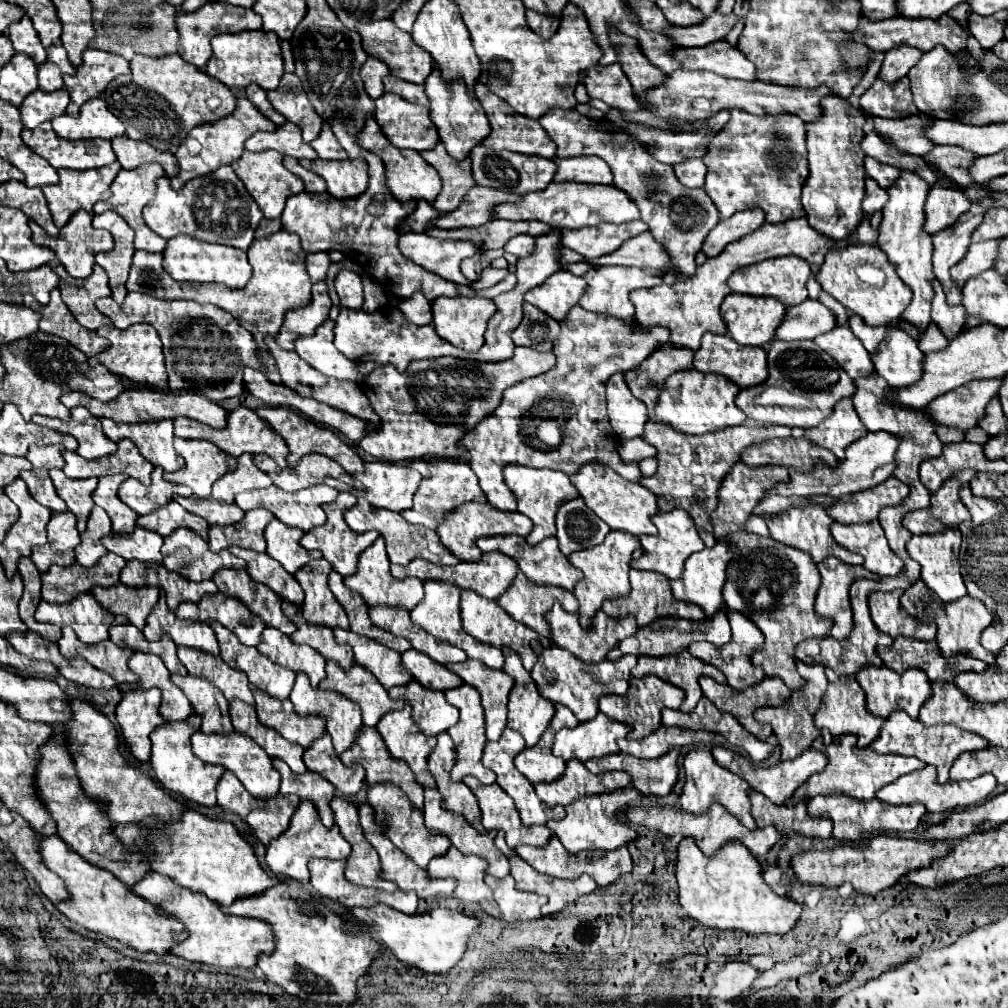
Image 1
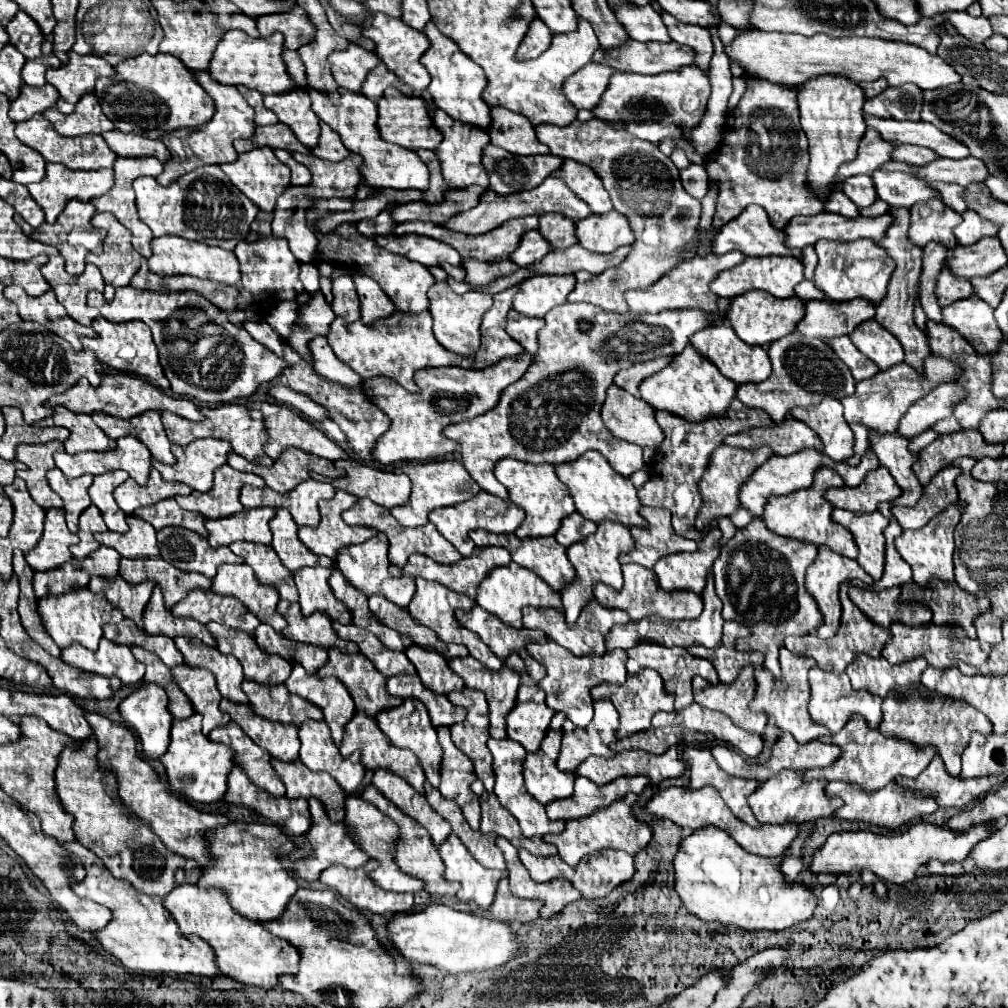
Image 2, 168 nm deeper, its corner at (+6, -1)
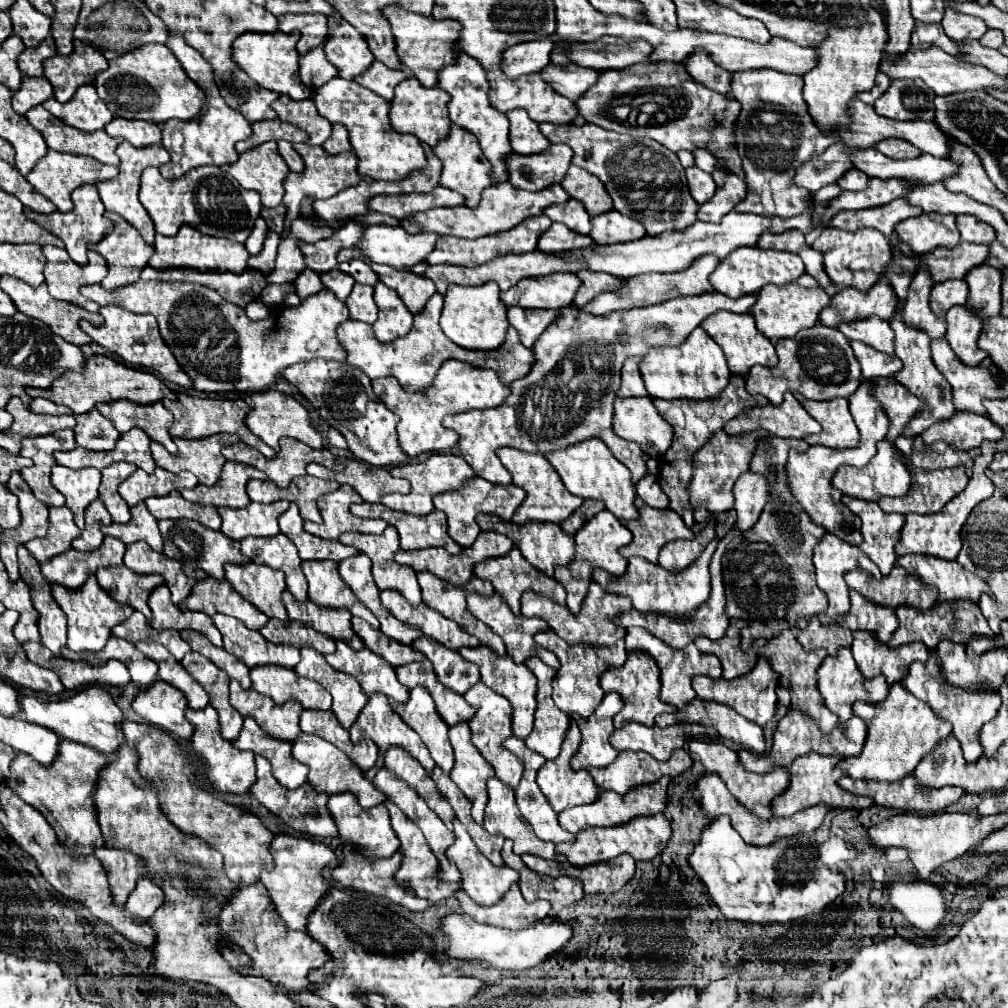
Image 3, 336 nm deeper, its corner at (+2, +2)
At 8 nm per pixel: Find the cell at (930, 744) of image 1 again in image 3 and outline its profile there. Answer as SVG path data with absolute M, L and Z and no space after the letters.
M936 650L928 652L928 660L926 662L912 662L910 664L910 672L908 676L902 680L902 684L922 702L930 704L932 710L936 710L936 714L948 722L952 722L954 726L954 736L958 738L958 742L962 744L962 752L964 758L968 762L974 762L982 756L984 748L980 744L980 728L994 720L1000 708L1000 696L996 690L992 690L990 686L976 686L974 690L966 690L960 686L950 684L944 676L942 676L942 666L940 660L936 656Z

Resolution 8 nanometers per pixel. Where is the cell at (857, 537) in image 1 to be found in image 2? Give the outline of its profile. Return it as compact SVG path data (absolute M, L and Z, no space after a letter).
M842 509L832 511L834 523L846 527L854 543L858 547L858 565L874 579L878 581L884 573L884 535L882 531L888 525L888 519L880 513L874 511L864 517L856 517L854 513L846 513Z

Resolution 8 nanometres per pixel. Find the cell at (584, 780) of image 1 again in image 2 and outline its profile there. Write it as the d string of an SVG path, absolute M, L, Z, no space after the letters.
M634 775L634 777L620 777L614 779L606 785L594 785L586 777L576 777L574 783L574 795L568 799L560 801L550 801L546 805L548 817L554 819L578 819L594 813L594 809L606 807L618 799L622 799L626 793L640 793L648 785L644 775Z

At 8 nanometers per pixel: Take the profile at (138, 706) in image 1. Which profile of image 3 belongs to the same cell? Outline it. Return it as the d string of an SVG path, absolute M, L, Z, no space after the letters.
M156 680L148 690L140 692L134 698L132 708L146 722L168 732L174 738L188 740L194 734L194 726L184 716L188 698L178 688L162 680Z

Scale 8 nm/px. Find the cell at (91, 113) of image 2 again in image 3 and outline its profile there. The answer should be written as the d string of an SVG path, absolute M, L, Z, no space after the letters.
M86 84L80 90L76 90L74 98L66 104L48 98L42 106L62 122L68 122L68 126L78 128L82 132L100 130L112 120L112 114L108 106L98 98L94 84Z

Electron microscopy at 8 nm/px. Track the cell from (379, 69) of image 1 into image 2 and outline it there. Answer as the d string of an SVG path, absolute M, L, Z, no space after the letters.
M350 43L346 51L332 53L328 59L334 69L334 79L338 81L338 85L354 93L360 93L368 73L374 69L374 65L380 63L376 53L366 51L364 47L354 43Z

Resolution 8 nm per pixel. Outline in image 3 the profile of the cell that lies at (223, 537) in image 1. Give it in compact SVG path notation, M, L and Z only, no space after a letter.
M278 500L274 504L252 502L246 508L220 508L222 532L230 538L242 540L246 536L276 536L280 532L278 518L288 510L288 500Z

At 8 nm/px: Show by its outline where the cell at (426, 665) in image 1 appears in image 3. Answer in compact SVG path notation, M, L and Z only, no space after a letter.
M420 636L412 646L434 664L434 672L438 680L446 688L458 694L464 694L468 688L472 688L480 680L480 672L476 664L464 660L458 652L442 646L434 638Z

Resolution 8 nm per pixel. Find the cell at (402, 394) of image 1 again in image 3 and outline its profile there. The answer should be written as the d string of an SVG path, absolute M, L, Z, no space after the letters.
M446 360L436 374L430 388L422 392L404 392L396 378L378 378L372 380L374 394L388 410L392 410L400 422L398 422L398 434L400 434L400 446L408 456L418 456L424 452L442 452L450 450L459 440L455 431L442 426L442 418L446 414L458 414L468 410L482 410L482 408L496 408L506 400L506 394L510 392L508 386L504 386L498 380L498 374L494 370L474 368L460 360Z

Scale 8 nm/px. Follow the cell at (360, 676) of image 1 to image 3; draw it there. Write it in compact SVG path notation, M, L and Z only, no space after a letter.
M336 642L336 652L328 654L326 662L334 670L354 676L368 696L382 692L398 702L406 702L408 698L408 688L398 682L394 668L366 648L354 652L350 646L346 646L346 642Z

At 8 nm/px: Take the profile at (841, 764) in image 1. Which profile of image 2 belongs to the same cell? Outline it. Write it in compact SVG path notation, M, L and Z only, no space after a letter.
M852 717L840 733L830 737L830 741L840 747L840 755L830 767L822 771L822 777L826 781L854 783L868 793L886 787L898 775L916 779L926 769L928 761L934 757L934 749L918 749L916 745L910 745L906 741L898 741L894 737L882 737L878 731L868 731L862 717Z

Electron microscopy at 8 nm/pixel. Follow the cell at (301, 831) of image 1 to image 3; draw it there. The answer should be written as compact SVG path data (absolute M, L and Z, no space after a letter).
M342 792L342 794L332 794L328 798L328 806L330 806L330 812L334 814L334 820L338 822L342 842L356 844L364 856L368 856L368 858L384 858L386 856L388 858L390 854L394 854L400 848L400 840L398 840L396 832L392 830L390 812L386 808L386 804L378 804L374 808L362 808L354 794Z

